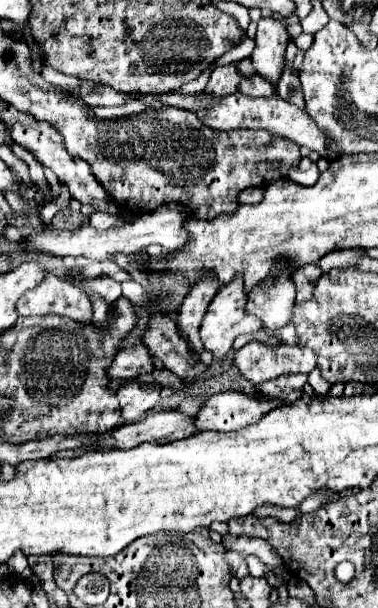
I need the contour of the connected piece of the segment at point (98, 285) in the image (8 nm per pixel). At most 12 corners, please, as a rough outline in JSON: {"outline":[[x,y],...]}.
{"outline":[[107,275],[85,279],[91,293],[109,305],[121,297],[121,283]]}

